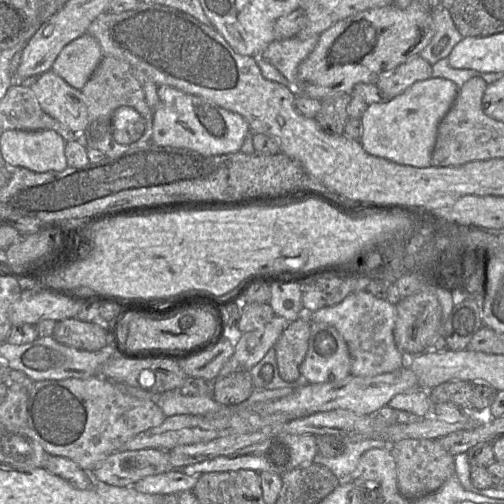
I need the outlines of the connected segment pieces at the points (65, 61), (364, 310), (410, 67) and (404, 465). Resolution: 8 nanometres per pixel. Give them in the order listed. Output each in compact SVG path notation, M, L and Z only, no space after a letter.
M83 34L63 47L52 64L51 71L71 87L81 90L103 56L99 42L93 36Z
M356 290L341 303L313 312L311 323L326 323L337 329L347 343L353 376L373 377L393 372L406 364L407 357L394 340L395 306L366 290Z
M415 56L393 70L380 74L377 87L388 97L402 94L414 83L432 78L432 65L420 56Z
M406 439L391 445L396 462L398 490L407 500L421 499L437 491L455 475L455 458L448 453L439 439Z

